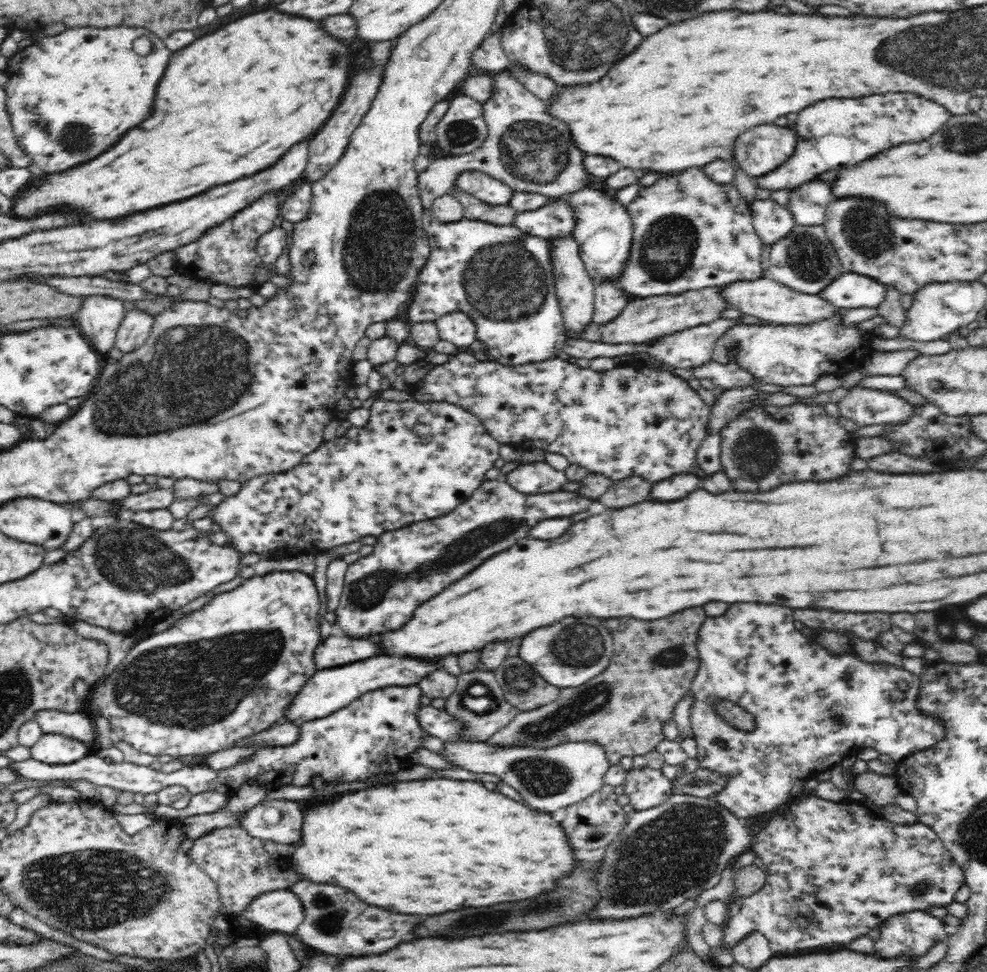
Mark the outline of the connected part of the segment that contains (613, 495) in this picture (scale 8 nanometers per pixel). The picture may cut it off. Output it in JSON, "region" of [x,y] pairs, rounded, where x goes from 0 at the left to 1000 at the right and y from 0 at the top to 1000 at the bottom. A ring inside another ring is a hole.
{"region":[[[636,491],[620,497],[620,500],[610,508],[608,519],[614,523],[630,523],[652,516],[661,504],[662,498],[650,491]]]}

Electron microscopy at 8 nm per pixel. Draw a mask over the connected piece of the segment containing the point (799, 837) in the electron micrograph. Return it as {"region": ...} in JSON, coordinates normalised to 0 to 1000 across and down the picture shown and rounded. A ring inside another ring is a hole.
{"region":[[[817,818],[806,823],[798,835],[782,840],[780,846],[764,859],[760,874],[772,883],[778,893],[776,909],[758,923],[747,923],[738,928],[739,943],[732,953],[732,975],[740,979],[760,960],[774,962],[780,975],[789,984],[853,975],[877,962],[879,957],[889,955],[898,942],[963,930],[971,915],[979,908],[975,893],[942,851],[932,845],[924,849],[901,846],[895,840],[880,836],[878,829],[865,823],[847,826],[828,818]],[[802,928],[813,928],[823,938],[823,949],[811,951],[809,957],[804,947],[796,944]]]}

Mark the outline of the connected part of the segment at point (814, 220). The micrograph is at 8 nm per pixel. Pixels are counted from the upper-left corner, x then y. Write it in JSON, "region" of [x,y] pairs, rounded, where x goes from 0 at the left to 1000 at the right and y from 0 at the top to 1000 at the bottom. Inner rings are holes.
{"region":[[[824,184],[801,197],[797,214],[806,231],[829,233],[837,227],[837,212],[845,206],[839,186]]]}

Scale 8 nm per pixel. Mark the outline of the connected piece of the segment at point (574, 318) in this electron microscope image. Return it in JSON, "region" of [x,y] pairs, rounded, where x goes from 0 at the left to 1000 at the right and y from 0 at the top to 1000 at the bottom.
{"region":[[[569,245],[560,249],[561,259],[558,259],[558,266],[573,348],[590,349],[593,337],[601,331],[603,291],[594,280],[592,269],[587,262],[588,255],[581,245]]]}

